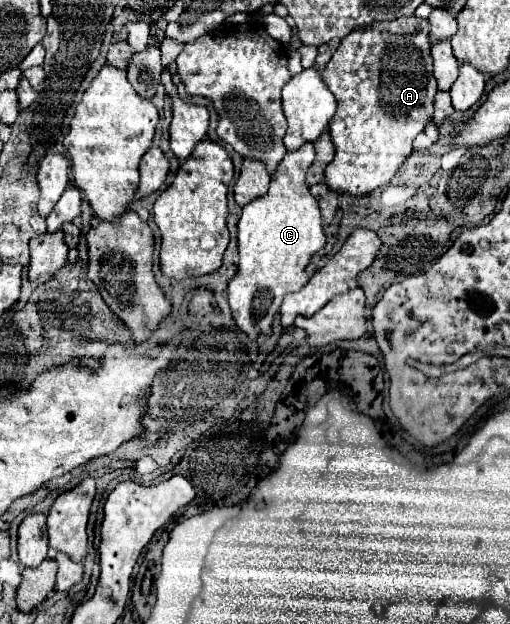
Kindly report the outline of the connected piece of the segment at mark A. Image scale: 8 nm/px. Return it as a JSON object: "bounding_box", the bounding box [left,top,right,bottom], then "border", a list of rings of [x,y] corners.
{"bounding_box":[322,16,436,196],"border":[[[402,16],[370,26],[370,30],[350,32],[332,60],[322,68],[324,84],[336,96],[338,110],[330,120],[330,136],[336,148],[334,160],[328,164],[324,178],[330,190],[350,196],[366,196],[382,184],[388,184],[404,160],[414,152],[412,140],[432,120],[432,104],[436,96],[436,78],[432,74],[430,56],[430,22],[418,16]]]}

